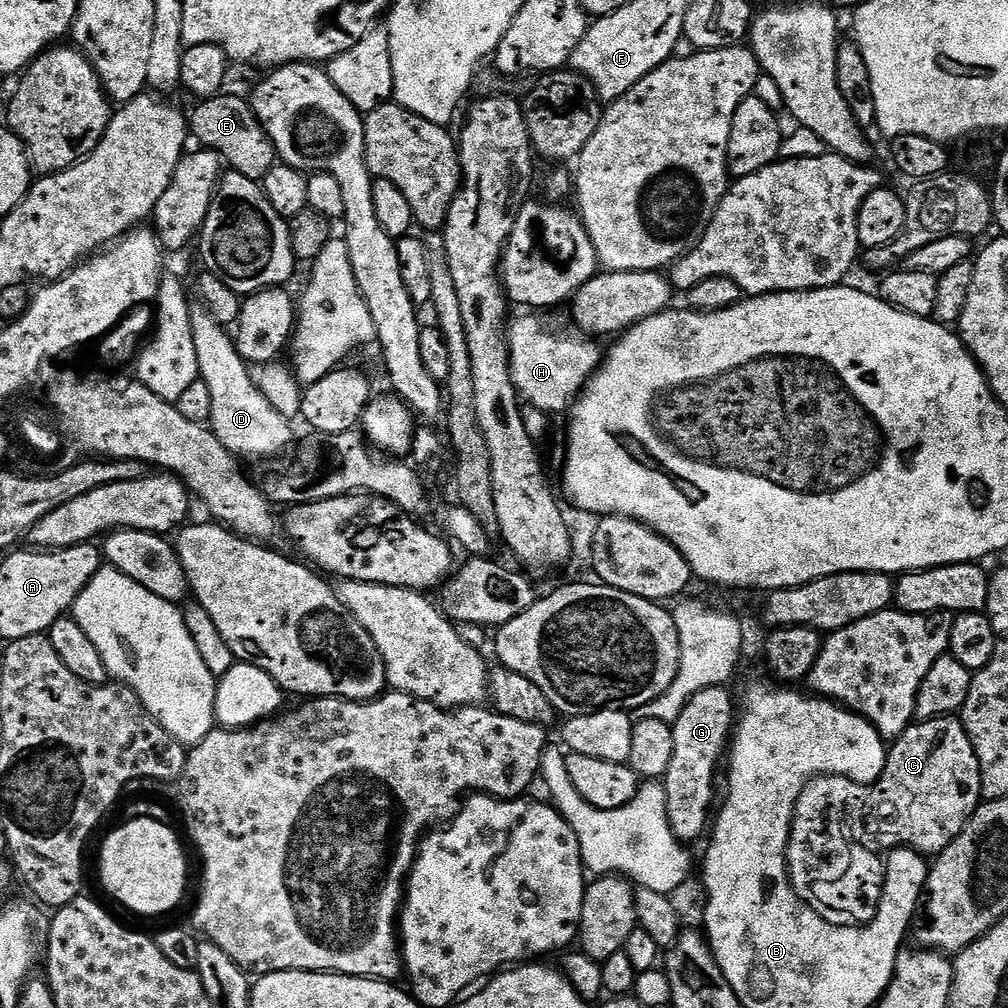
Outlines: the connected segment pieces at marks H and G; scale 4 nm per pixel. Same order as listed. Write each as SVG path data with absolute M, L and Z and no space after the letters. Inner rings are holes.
M524 315L528 316L520 316L516 321L513 319L506 328L506 351L512 384L517 393L538 410L547 414L567 413L576 397L584 391L593 372L600 367L602 348L600 352L597 341L587 335L567 336L564 332L551 332L536 317L539 315Z
M724 686L698 690L672 724L674 758L670 758L670 770L666 770L662 778L662 806L670 818L674 834L685 846L691 845L691 840L698 839L703 832L705 835L710 828L710 817L714 812L712 799L716 796L716 767L719 764L721 767L722 757L729 747L734 732L734 717L738 712L738 708L732 705L728 690Z

